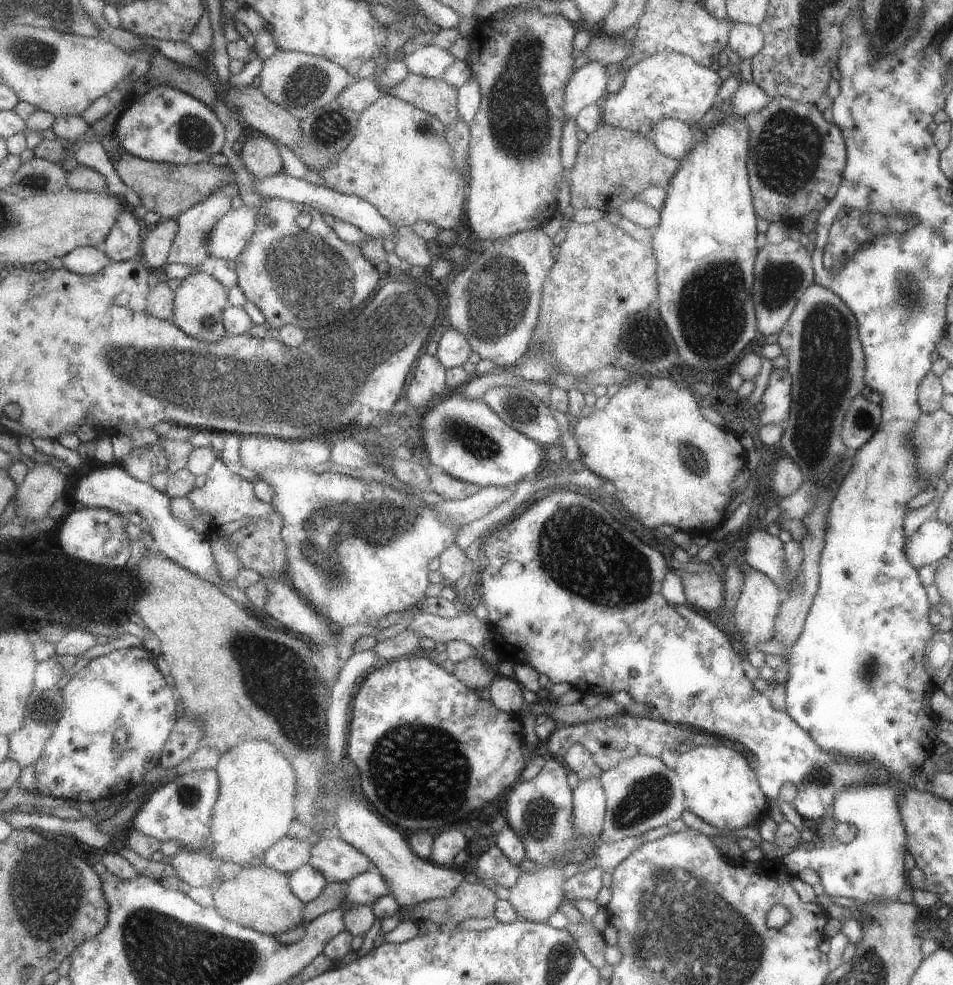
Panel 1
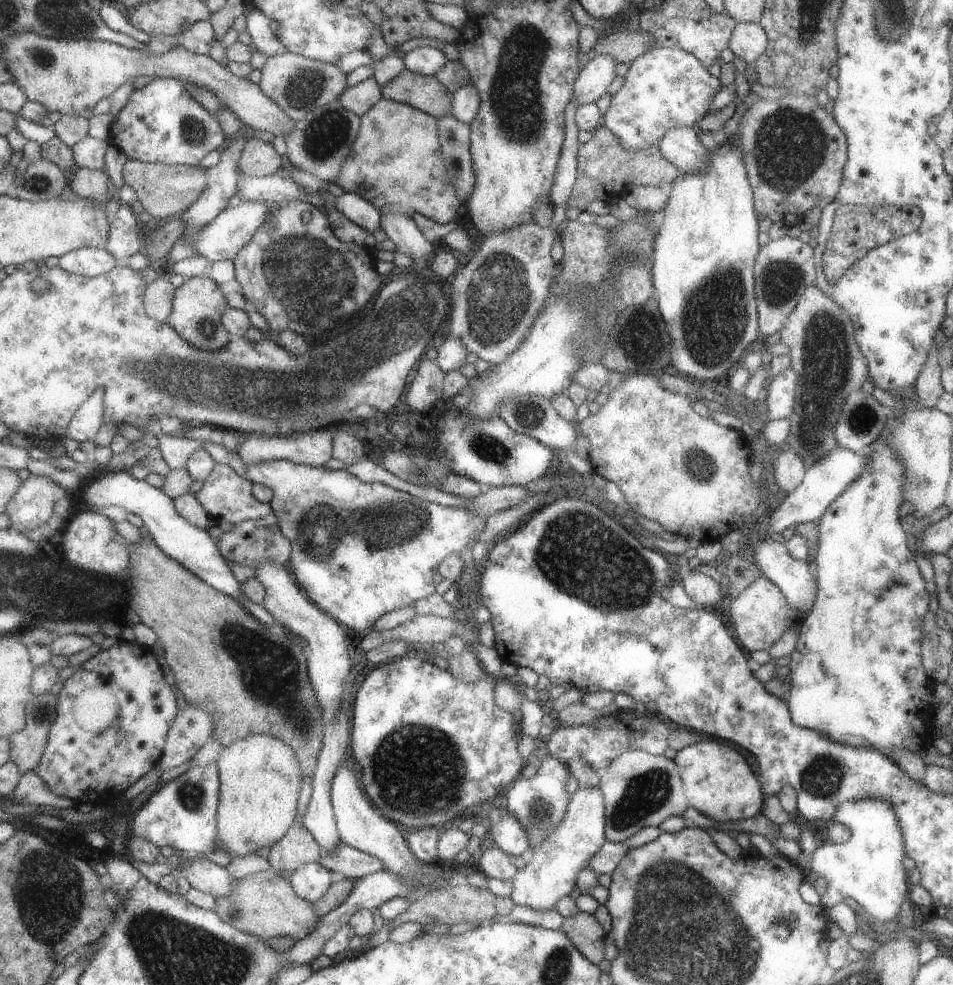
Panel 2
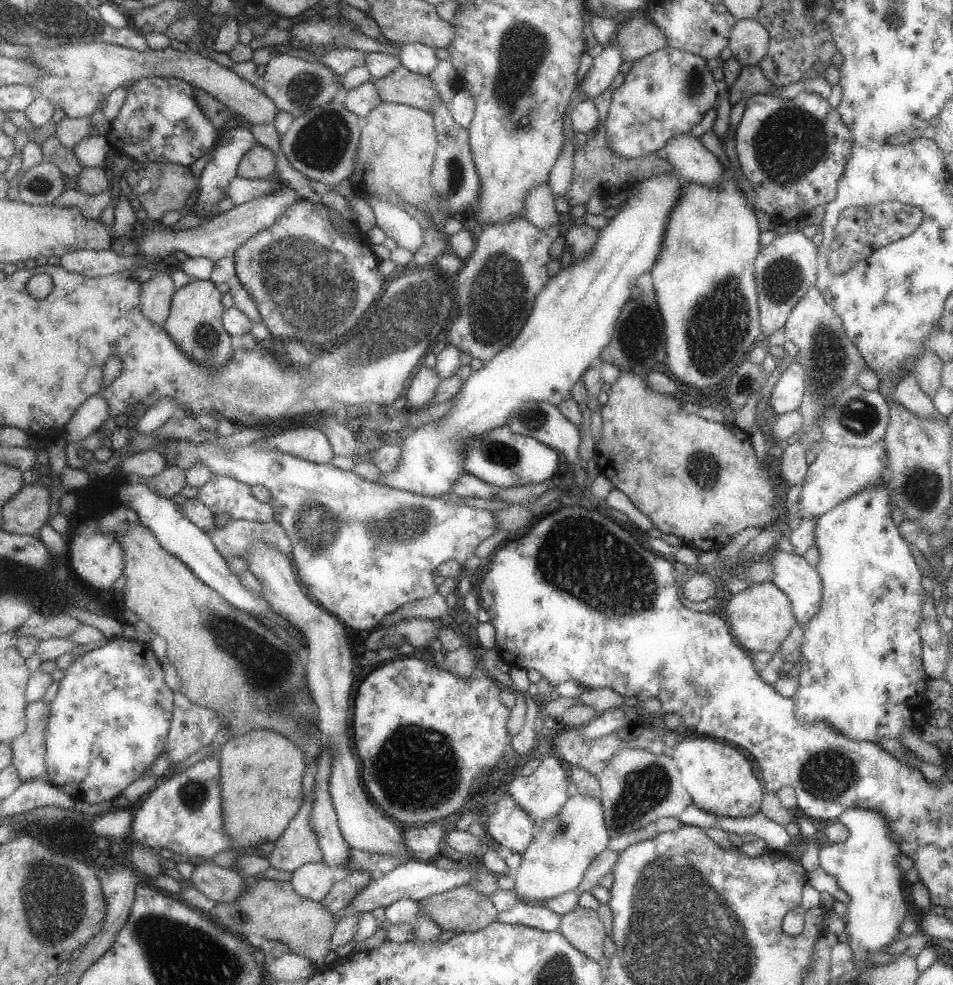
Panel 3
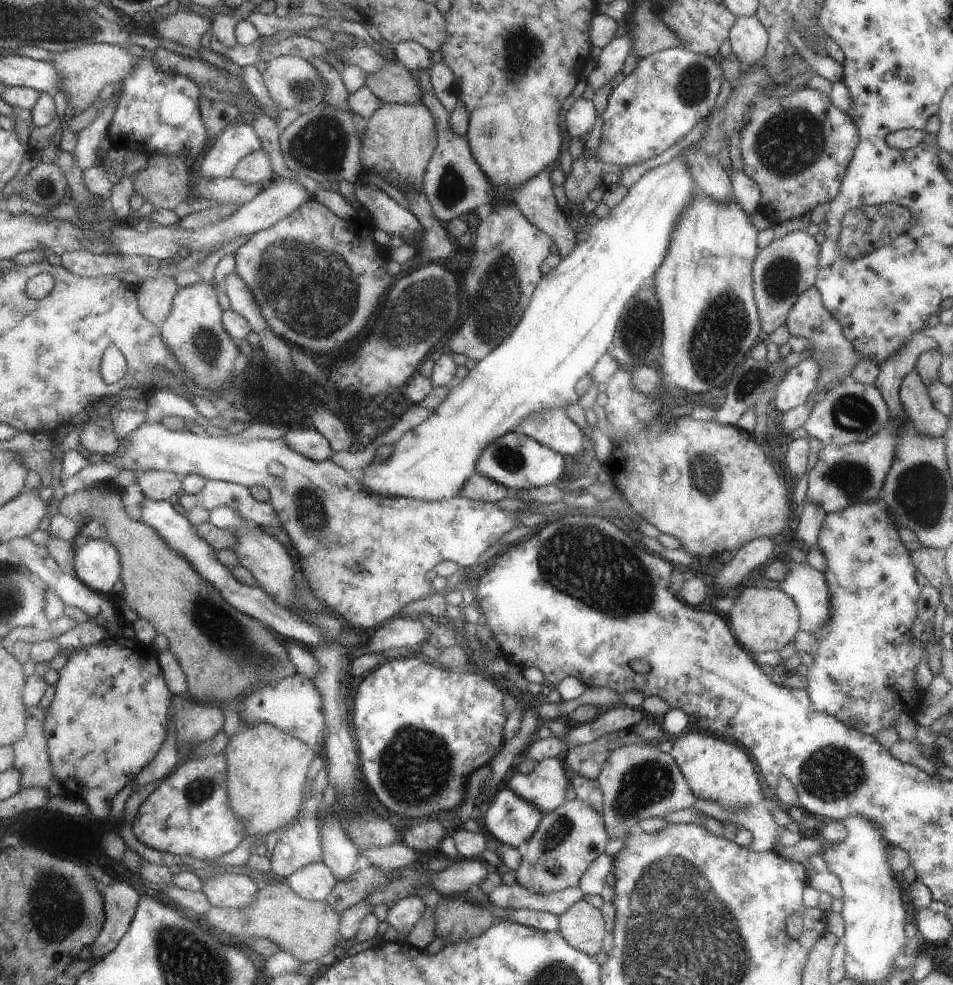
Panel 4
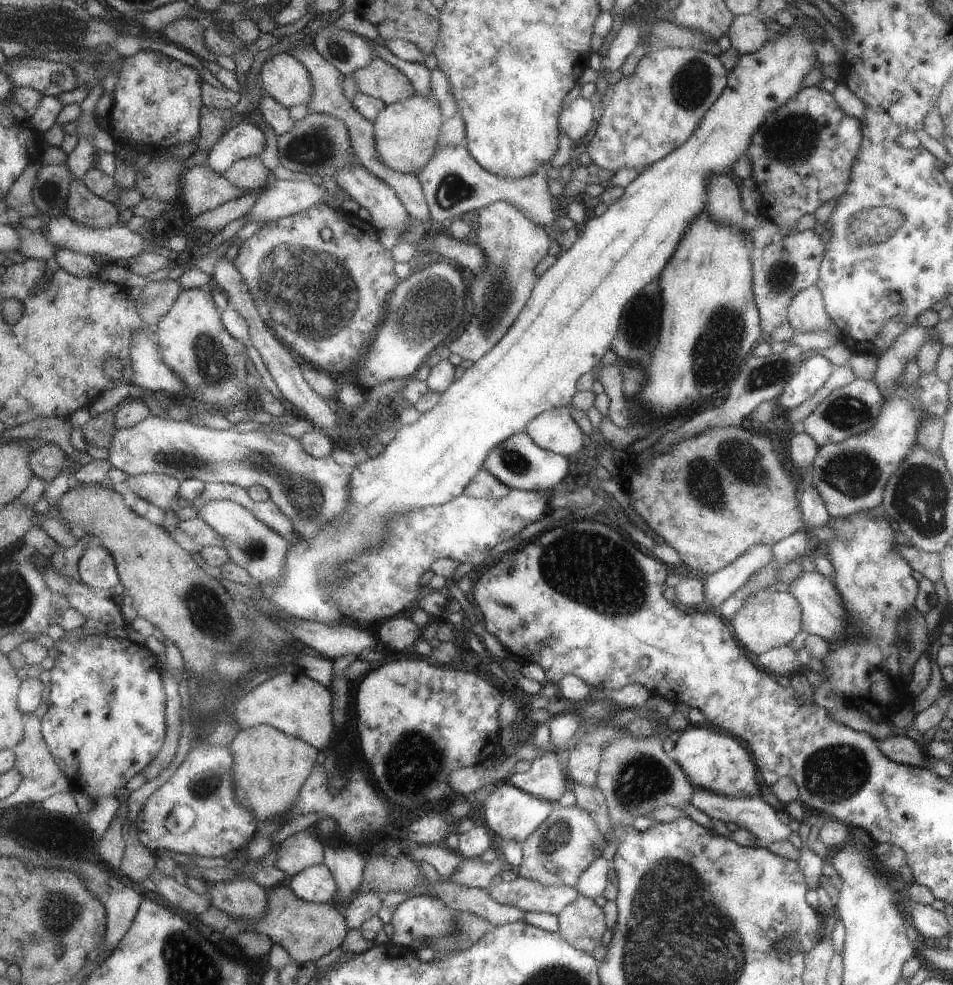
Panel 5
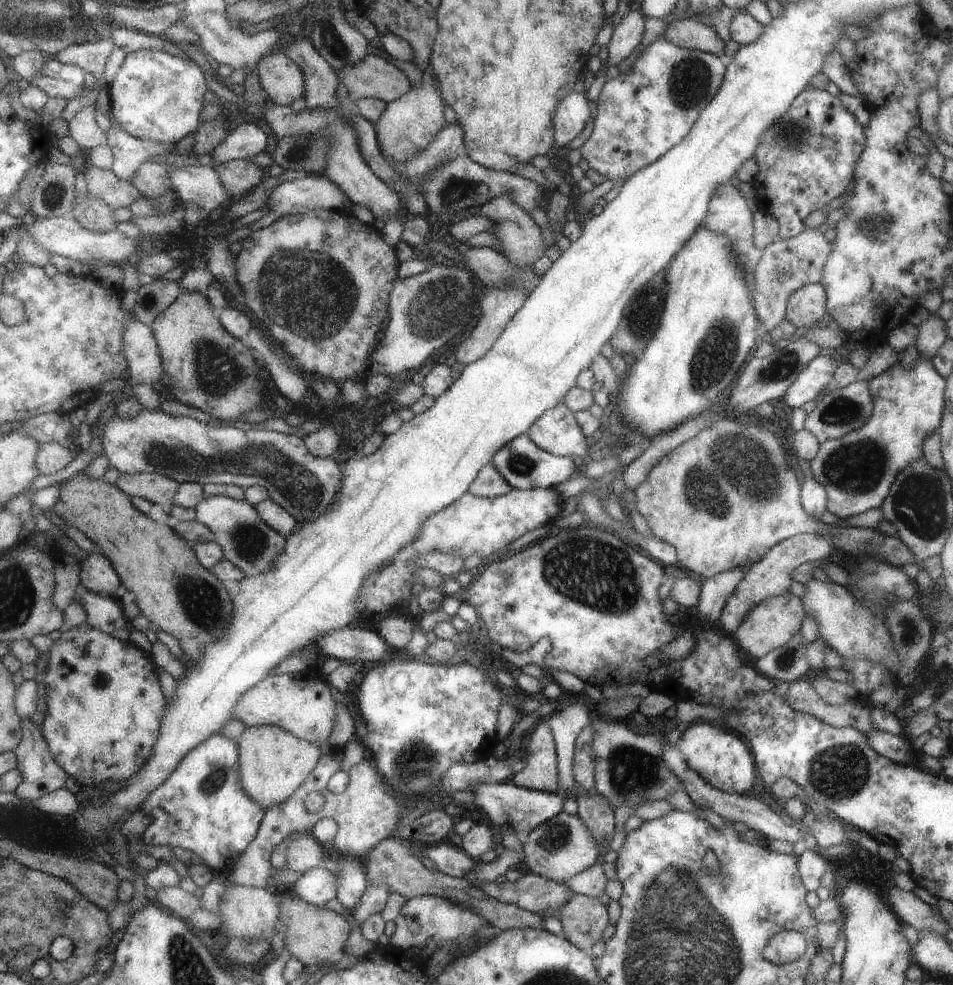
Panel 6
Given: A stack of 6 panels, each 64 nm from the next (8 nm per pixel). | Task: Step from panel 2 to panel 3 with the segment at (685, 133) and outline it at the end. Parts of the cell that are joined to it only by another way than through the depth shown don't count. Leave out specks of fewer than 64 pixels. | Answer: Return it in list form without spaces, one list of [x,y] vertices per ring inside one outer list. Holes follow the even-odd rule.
[[[689,134],[675,136],[673,140],[665,142],[661,152],[665,156],[664,160],[675,168],[683,180],[713,190],[721,184],[723,168],[717,158],[701,145],[699,139]]]

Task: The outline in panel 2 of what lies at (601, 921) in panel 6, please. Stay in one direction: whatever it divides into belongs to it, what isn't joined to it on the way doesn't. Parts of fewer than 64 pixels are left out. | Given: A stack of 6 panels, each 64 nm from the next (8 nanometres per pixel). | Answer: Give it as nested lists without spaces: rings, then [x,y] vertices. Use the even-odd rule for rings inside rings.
[[[577,909],[575,914],[563,918],[557,930],[565,934],[569,942],[589,962],[597,965],[604,959],[604,942],[607,935],[593,914],[586,914]]]

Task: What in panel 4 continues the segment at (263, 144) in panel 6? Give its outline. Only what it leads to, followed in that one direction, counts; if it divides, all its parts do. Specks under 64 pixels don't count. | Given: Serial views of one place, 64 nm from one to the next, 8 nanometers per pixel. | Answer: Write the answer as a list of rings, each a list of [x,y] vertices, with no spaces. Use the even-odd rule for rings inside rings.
[[[234,123],[214,140],[209,150],[204,151],[204,161],[200,166],[207,182],[211,182],[211,178],[231,177],[245,156],[263,150],[265,140],[255,131],[249,124]]]

